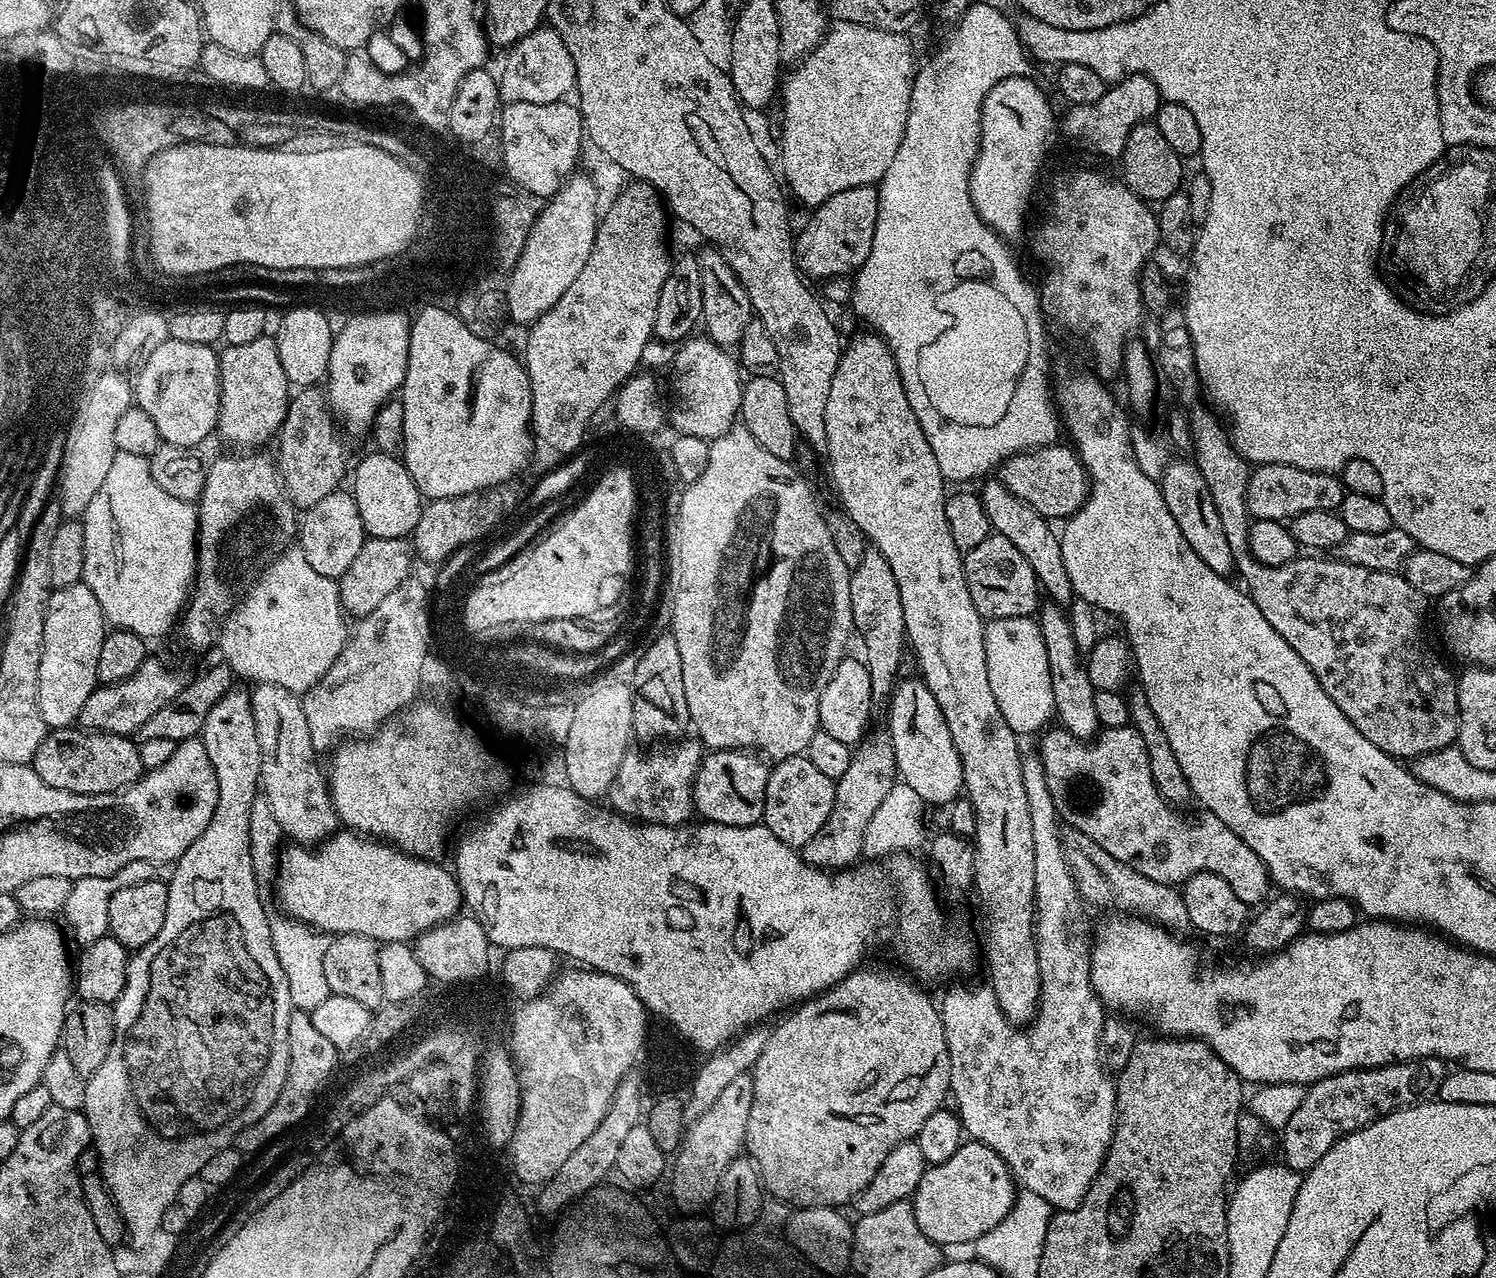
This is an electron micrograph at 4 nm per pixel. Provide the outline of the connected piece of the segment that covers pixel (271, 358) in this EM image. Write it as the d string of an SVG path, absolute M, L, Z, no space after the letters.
M265 334L243 346L227 346L220 357L220 409L216 432L236 450L252 450L273 439L288 409L290 385L278 362L276 341Z

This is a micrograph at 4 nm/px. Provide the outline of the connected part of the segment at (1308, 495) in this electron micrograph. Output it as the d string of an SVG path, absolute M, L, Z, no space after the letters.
M1261 464L1248 477L1248 515L1252 520L1290 522L1306 510L1339 509L1346 489L1339 475L1331 472L1302 470L1289 464Z

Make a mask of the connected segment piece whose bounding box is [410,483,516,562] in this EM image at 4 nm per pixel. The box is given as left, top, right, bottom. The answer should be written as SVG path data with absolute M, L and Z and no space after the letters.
M511 483L497 484L494 488L485 488L483 492L471 492L470 494L462 494L461 496L442 498L441 500L428 500L423 505L420 517L418 518L418 526L410 537L410 543L415 555L419 559L421 556L424 560L443 562L458 549L475 545L475 540L482 539L503 516L508 516L515 510L516 492L512 487Z

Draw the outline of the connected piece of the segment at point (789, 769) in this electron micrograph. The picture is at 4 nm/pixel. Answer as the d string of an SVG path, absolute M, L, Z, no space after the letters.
M807 755L788 756L785 760L777 760L771 765L768 781L766 782L765 806L763 824L774 834L774 838L782 838L792 848L803 849L806 842L826 826L826 818L830 818L830 810L834 810L834 796L836 781L826 778L826 774L814 767L814 762L808 760Z

